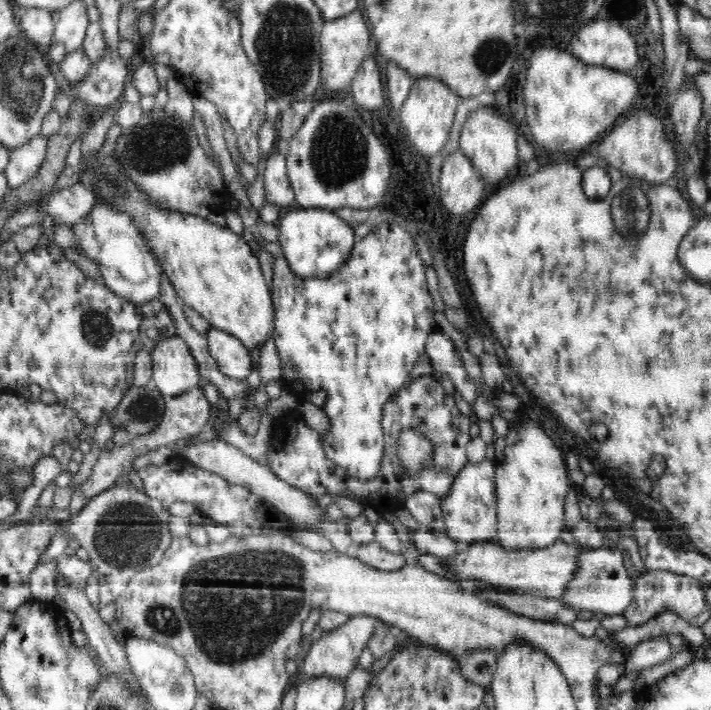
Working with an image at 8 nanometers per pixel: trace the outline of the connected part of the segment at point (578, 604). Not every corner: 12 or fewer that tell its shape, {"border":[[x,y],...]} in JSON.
{"border":[[586,549],[560,601],[623,614],[634,581],[620,549]]}

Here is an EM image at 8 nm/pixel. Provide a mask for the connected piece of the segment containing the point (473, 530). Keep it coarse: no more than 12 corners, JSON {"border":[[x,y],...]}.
{"border":[[468,461],[441,500],[445,534],[496,541],[494,462]]}

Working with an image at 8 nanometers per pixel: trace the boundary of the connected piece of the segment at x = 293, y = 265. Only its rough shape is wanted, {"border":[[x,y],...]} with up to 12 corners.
{"border":[[286,209],[278,221],[292,273],[323,279],[356,246],[336,211]]}

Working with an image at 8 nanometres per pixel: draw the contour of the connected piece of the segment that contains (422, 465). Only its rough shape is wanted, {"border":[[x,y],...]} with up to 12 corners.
{"border":[[414,430],[401,433],[397,454],[409,476],[434,460],[432,443]]}

